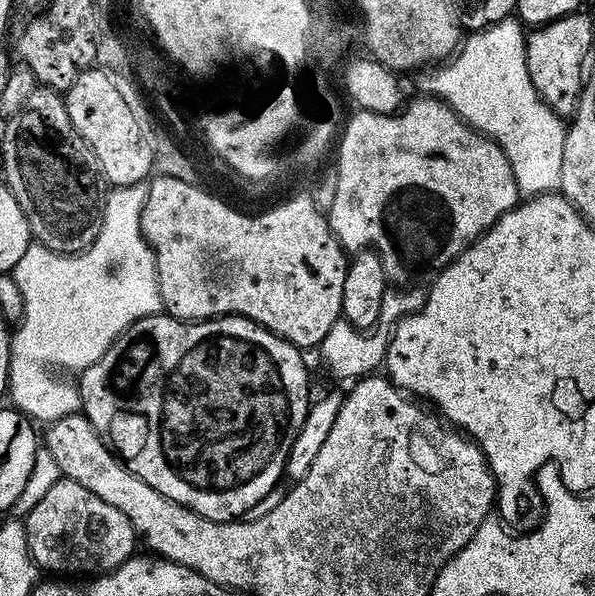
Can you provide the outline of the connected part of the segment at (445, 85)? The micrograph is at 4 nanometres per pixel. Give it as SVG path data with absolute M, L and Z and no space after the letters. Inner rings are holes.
M518 17L503 18L462 39L457 53L430 78L420 73L420 91L430 91L452 106L475 130L480 130L505 152L520 195L559 190L561 155L565 152L565 122L539 98L525 64L525 27Z

